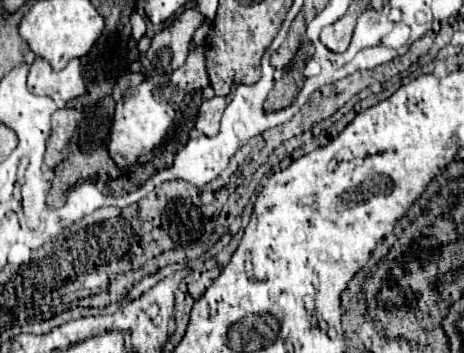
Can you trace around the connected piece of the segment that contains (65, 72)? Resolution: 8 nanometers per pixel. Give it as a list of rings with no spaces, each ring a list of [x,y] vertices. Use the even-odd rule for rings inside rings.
[[[36,57],[34,63],[30,65],[28,89],[34,95],[46,95],[56,101],[70,101],[86,93],[80,59],[72,59],[64,69],[54,71],[48,65],[48,61],[44,61],[42,57]]]

